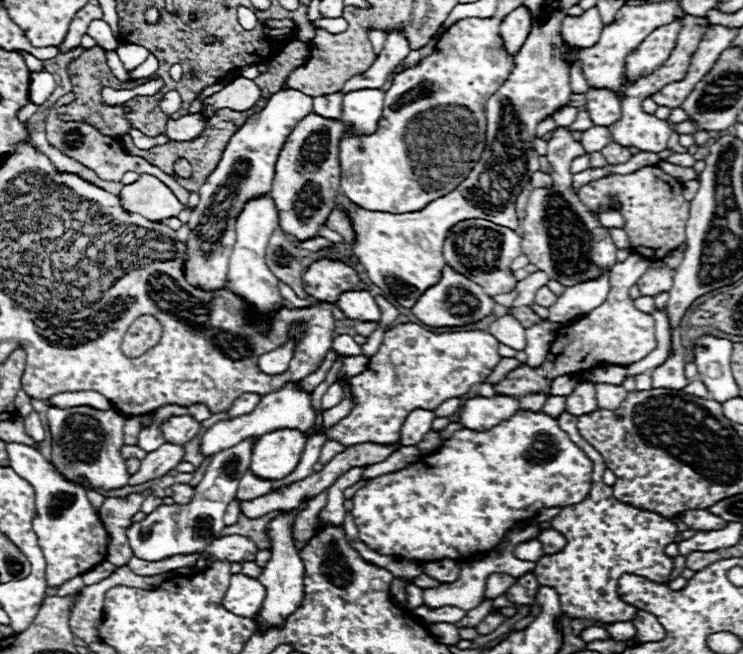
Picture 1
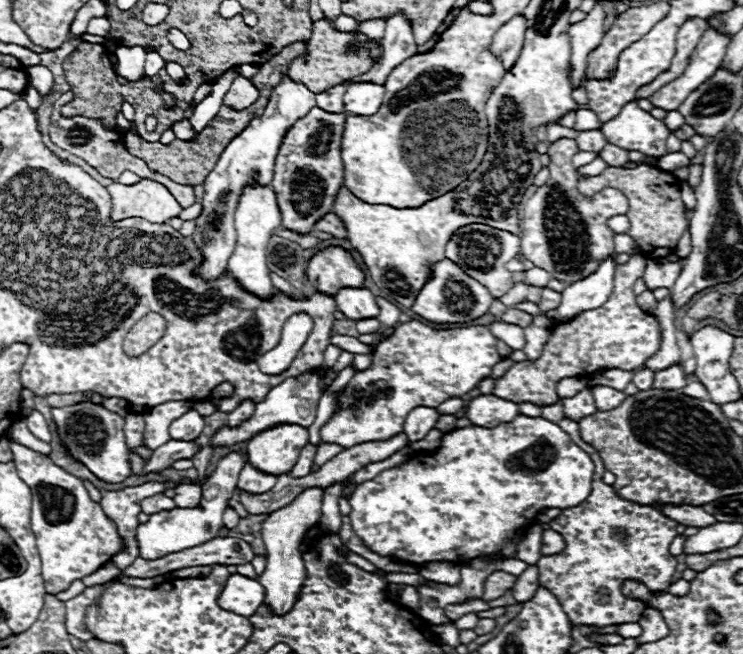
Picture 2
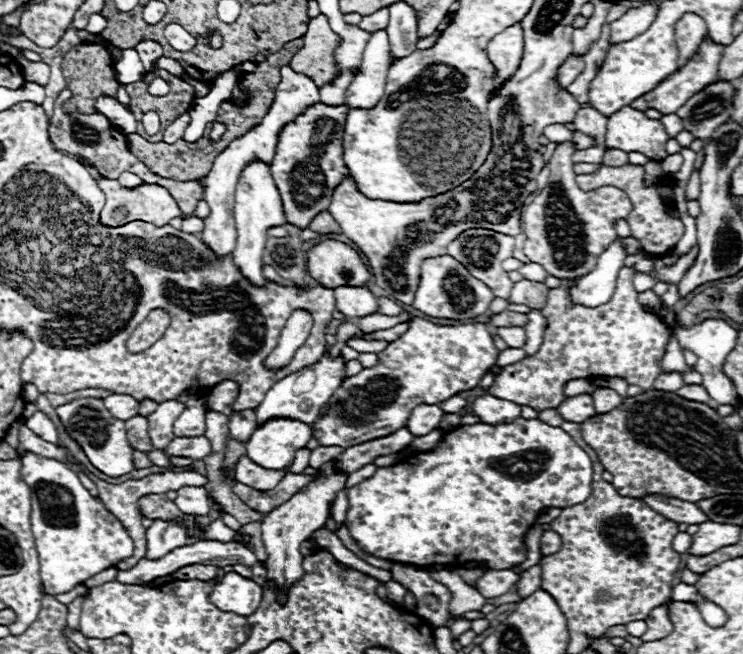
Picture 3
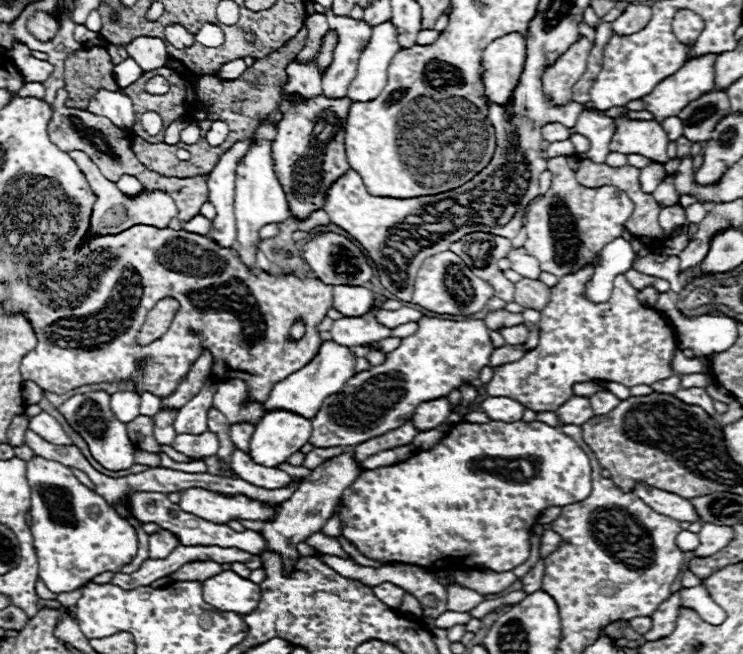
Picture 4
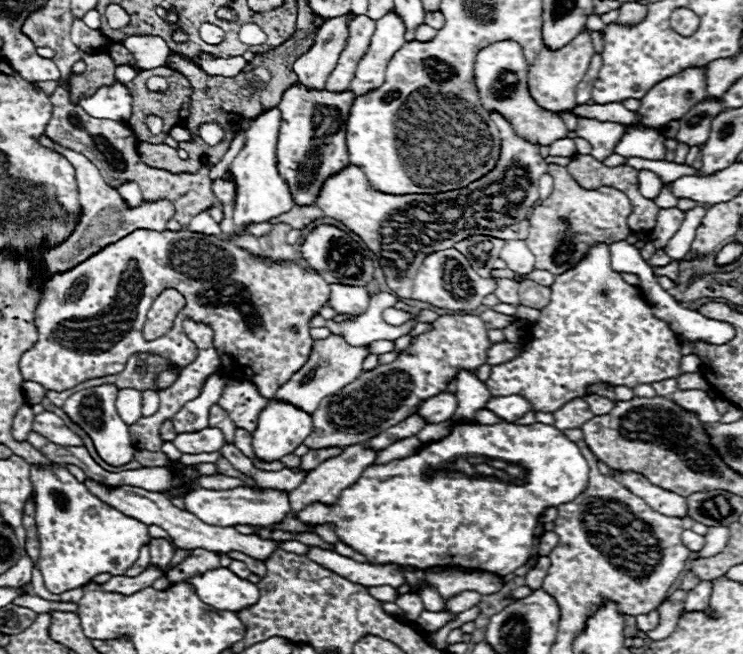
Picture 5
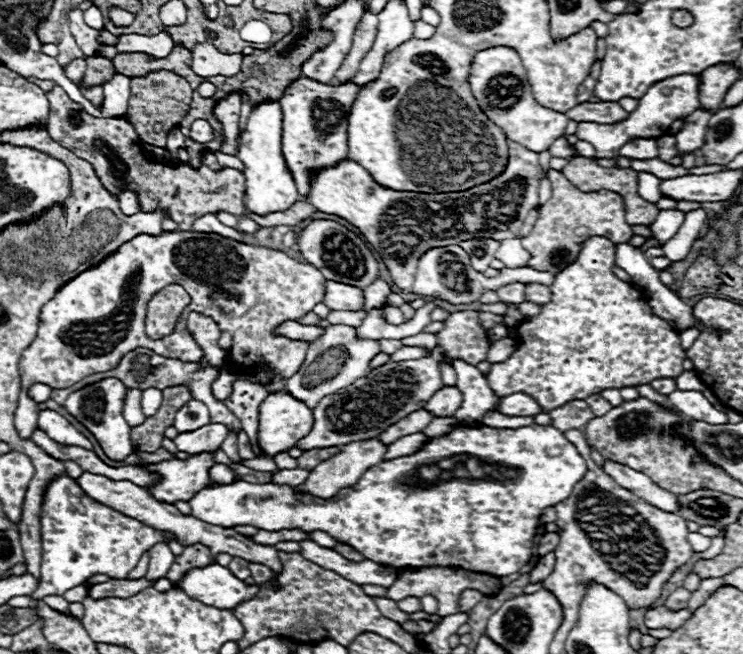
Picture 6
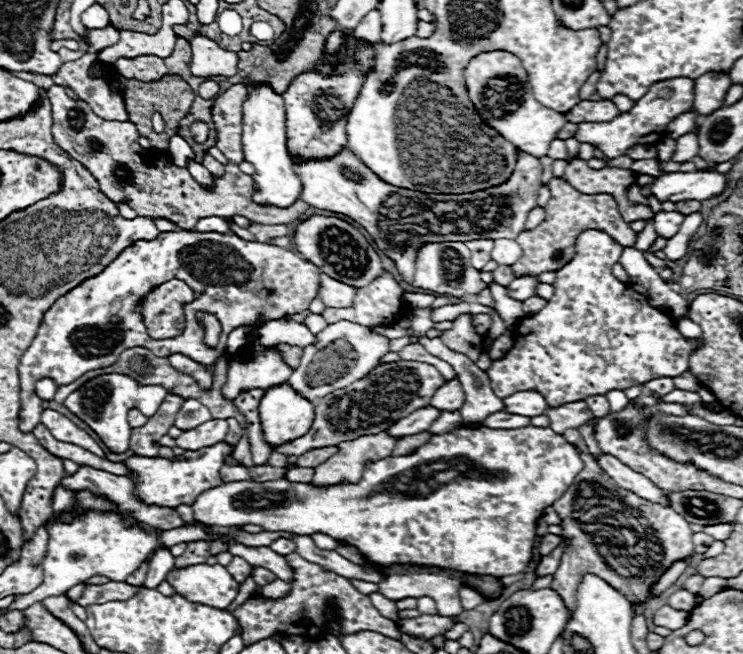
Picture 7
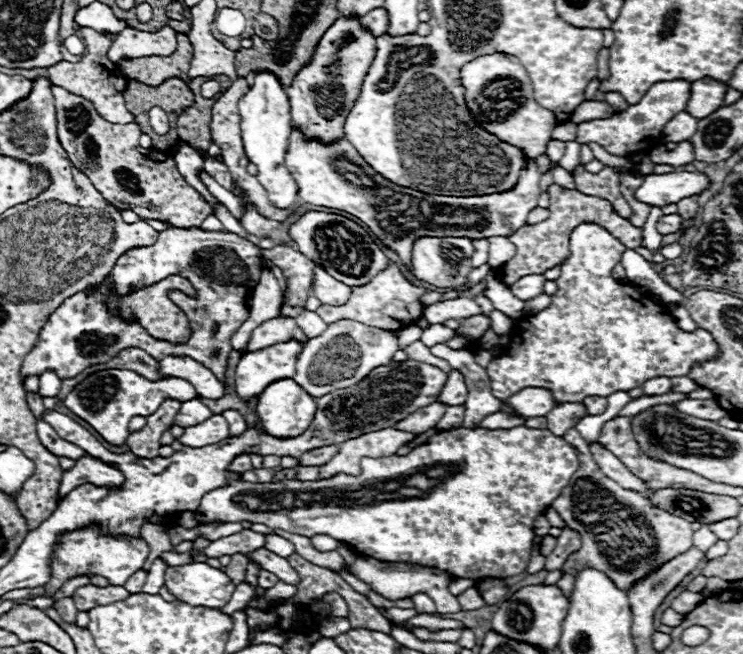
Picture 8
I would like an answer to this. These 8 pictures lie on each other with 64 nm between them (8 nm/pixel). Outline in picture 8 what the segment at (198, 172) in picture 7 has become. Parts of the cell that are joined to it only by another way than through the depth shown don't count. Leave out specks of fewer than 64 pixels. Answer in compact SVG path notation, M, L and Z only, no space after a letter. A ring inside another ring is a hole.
M204 170L200 173L199 177L207 190L223 203L236 219L240 220L242 212L238 199L232 193L220 186L215 179Z

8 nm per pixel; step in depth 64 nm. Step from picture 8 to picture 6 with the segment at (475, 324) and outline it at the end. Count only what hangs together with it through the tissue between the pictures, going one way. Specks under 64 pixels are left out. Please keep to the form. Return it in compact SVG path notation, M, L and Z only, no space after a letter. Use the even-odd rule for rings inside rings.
M478 312L478 318L480 318L480 324L482 324L486 330L490 330L490 328L494 328L496 324L502 324L502 322L504 322L502 316L492 314L492 312Z

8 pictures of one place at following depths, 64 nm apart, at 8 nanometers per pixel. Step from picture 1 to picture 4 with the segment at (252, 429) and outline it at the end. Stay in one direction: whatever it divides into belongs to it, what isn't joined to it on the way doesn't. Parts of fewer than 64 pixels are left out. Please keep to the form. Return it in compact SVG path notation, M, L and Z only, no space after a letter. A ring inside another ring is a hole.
M324 342L320 346L320 352L316 354L316 358L308 366L290 374L288 378L284 378L282 382L278 382L272 388L270 396L264 400L264 410L266 412L288 410L288 412L294 412L298 416L304 416L304 418L312 420L318 414L324 398L328 398L336 390L342 390L344 382L356 374L354 372L354 362L356 362L356 356L352 356L346 346L338 346L336 342Z

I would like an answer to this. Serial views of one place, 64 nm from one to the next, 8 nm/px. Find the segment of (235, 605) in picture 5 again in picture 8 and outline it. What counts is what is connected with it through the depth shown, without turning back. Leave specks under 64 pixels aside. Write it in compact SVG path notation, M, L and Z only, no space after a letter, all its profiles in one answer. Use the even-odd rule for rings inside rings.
M206 562L168 566L164 580L166 588L178 600L208 608L222 608L232 598L232 592L236 588L226 572L212 568Z

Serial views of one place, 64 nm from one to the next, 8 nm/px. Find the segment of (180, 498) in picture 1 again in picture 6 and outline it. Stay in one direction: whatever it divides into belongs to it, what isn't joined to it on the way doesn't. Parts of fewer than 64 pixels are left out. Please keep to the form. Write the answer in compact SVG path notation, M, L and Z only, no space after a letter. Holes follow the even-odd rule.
M456 426L450 434L426 442L416 454L380 462L364 472L360 482L342 488L336 498L322 500L298 496L296 488L250 484L236 480L232 484L204 488L196 492L188 504L192 516L202 522L234 528L256 526L260 530L324 530L342 544L356 548L372 562L396 568L456 566L470 572L492 576L510 576L528 564L534 552L534 536L542 510L566 500L574 486L586 474L586 462L576 446L564 438L554 426L522 426L512 430L496 430L490 426Z

